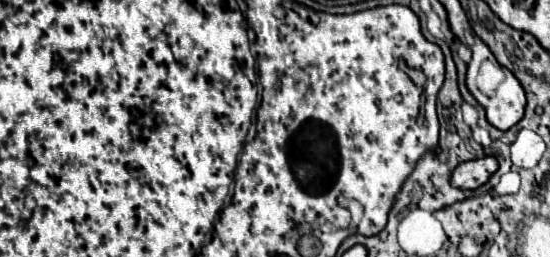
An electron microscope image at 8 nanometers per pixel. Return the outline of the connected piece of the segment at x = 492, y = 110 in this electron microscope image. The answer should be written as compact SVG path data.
M477 55L471 57L471 61L467 65L466 86L469 87L471 95L485 107L487 121L493 127L497 127L501 131L507 131L523 119L525 91L523 91L521 83L515 79L515 75L505 69L505 81L499 87L499 95L495 95L493 99L483 95L475 85L475 77L477 77L481 61L483 61L483 57L477 57Z

